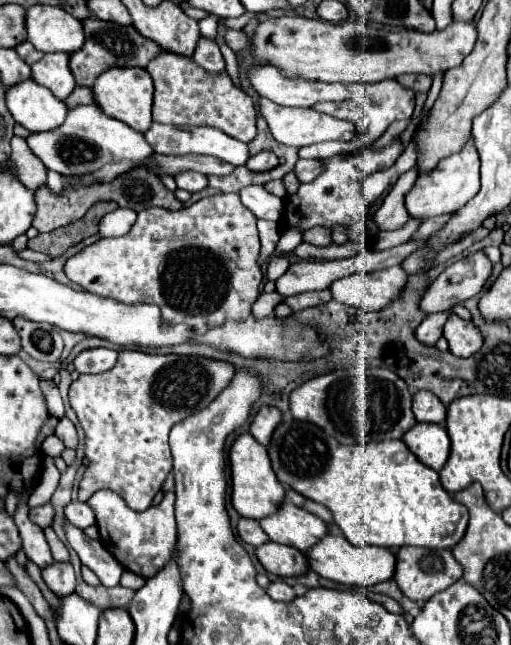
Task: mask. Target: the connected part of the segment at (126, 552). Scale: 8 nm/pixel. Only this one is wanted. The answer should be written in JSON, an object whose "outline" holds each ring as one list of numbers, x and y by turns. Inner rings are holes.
{"outline":[[98,491,88,505,96,513,96,523,104,547,134,575,142,579,152,579,168,561,172,559,172,549,176,545,176,521,174,521,174,491,166,491,158,507,148,511,130,511,120,495,112,491]]}

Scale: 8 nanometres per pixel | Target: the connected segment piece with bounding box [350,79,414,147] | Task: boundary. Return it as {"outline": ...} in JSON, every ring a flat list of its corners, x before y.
{"outline":[[396,79,378,83,352,83,352,99,370,117,370,129,354,139,356,147,374,143,392,121,410,119,414,113,414,91,402,87]]}

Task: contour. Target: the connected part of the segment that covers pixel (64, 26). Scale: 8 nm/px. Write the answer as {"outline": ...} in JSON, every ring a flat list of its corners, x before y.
{"outline":[[34,5,26,11,26,41,42,53,72,53,84,45,82,21,60,7]]}

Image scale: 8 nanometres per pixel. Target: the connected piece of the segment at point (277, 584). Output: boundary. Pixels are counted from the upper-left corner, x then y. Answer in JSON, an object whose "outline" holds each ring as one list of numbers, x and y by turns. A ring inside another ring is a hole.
{"outline":[[272,581,268,587,266,587,266,593,274,599,274,601,290,601,296,597,294,589,290,585,286,585,284,581]]}

